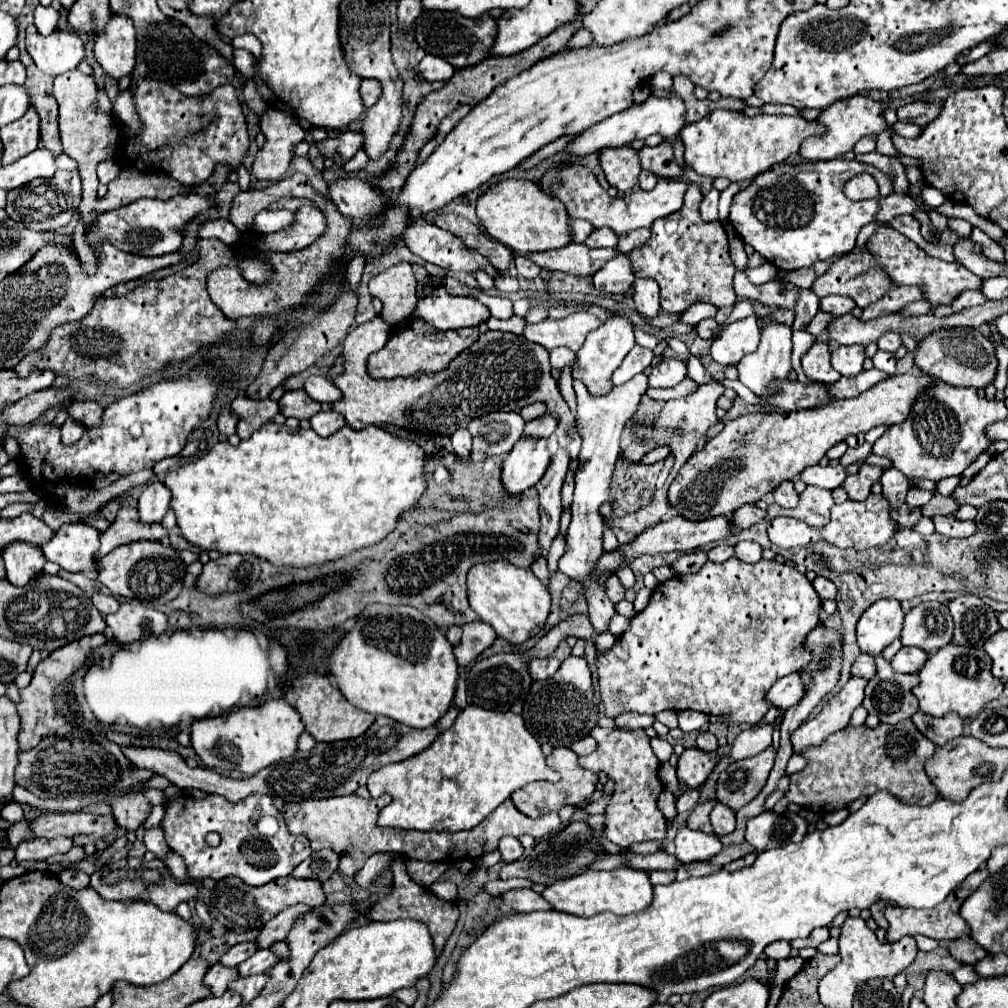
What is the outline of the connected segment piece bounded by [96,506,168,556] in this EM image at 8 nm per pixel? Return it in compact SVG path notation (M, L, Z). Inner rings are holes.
M124 506L118 510L112 526L102 532L102 544L96 556L106 556L108 552L112 552L112 548L118 548L122 544L130 544L136 540L160 540L166 536L168 532L162 524L142 524L138 520L138 510L132 506Z

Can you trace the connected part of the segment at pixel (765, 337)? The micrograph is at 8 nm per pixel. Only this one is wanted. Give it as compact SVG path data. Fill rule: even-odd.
M770 324L766 328L762 328L762 338L760 338L760 346L758 350L754 350L752 354L748 354L744 360L740 360L738 374L740 374L740 382L744 386L748 386L756 396L776 396L778 388L770 388L772 382L782 382L788 378L790 370L792 370L792 330L788 326L782 324Z

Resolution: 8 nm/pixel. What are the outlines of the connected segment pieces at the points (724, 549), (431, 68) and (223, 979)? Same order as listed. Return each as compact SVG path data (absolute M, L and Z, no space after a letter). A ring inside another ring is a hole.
M718 544L712 550L708 550L708 558L712 562L722 562L722 560L726 560L730 556L734 556L734 546L730 546L730 544Z
M426 54L424 60L420 62L420 72L428 82L436 82L436 80L450 80L454 74L452 64L448 64L446 60L440 60L438 56Z
M214 964L208 968L208 972L204 976L204 984L212 990L212 996L222 996L226 992L228 984L236 978L238 978L236 968L226 968L222 964Z

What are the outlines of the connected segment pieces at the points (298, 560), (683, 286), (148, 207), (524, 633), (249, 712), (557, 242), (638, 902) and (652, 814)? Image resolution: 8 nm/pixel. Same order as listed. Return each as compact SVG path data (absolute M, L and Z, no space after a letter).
M268 422L262 428L258 428L248 440L240 440L240 444L236 444L236 446L232 446L230 442L214 444L208 450L206 456L198 458L196 462L188 462L188 464L168 472L166 478L164 478L164 484L172 492L170 508L176 514L178 528L190 544L194 544L202 550L218 550L222 554L232 554L232 552L236 552L236 554L256 554L262 560L268 560L270 564L276 564L276 566L300 566L302 568L302 566L322 564L322 562L328 562L328 560L348 556L358 548L378 544L378 540L386 538L396 528L396 522L402 516L402 512L408 512L410 508L414 508L414 504L418 502L418 496L422 496L422 492L426 490L422 466L424 466L424 450L416 442L392 436L390 432L382 430L380 426L366 426L364 430L352 430L346 424L338 432L334 432L332 436L322 438L314 430L304 430L304 428L290 430L286 424Z
M690 186L684 194L684 206L664 218L654 220L650 228L650 240L644 246L630 250L630 266L636 278L652 278L662 292L662 310L684 312L694 302L710 302L716 308L732 306L736 292L732 286L736 266L730 260L726 230L720 222L704 222L698 212L702 192L698 186Z
M174 196L170 200L158 200L158 198L140 198L128 206L116 208L112 212L104 212L94 222L94 228L90 228L84 238L90 248L98 248L104 242L110 242L114 248L138 254L138 256L162 256L176 252L182 244L182 228L184 224L198 216L202 210L210 208L214 204L214 198L204 196Z
M496 560L472 566L466 580L470 608L508 642L522 644L544 626L550 612L550 592L530 570L522 570L506 560Z
M266 700L258 706L242 706L224 716L194 720L192 724L192 748L200 756L206 768L216 772L232 772L234 768L246 776L260 772L262 768L292 756L296 752L298 736L304 732L300 714L284 700Z
M506 178L494 186L490 186L476 200L476 216L482 222L486 234L500 244L508 246L514 252L544 252L562 248L562 244L570 244L570 224L566 218L566 208L562 208L560 200L546 196L536 182Z
M618 868L618 870L586 870L578 876L566 878L566 880L558 880L552 886L546 886L546 890L542 892L542 896L548 900L548 904L558 910L558 912L566 912L566 914L574 914L574 916L594 916L600 912L612 912L618 916L626 916L638 910L644 910L650 906L652 902L652 884L648 878L648 872L638 870L638 868Z
M594 728L592 736L598 742L598 748L592 754L580 758L578 762L592 772L600 772L600 770L608 772L616 782L614 796L606 808L606 828L604 828L606 838L622 848L628 848L634 842L646 842L646 840L664 842L666 818L656 808L658 794L664 788L658 778L660 762L650 748L648 734L642 728L638 730Z

